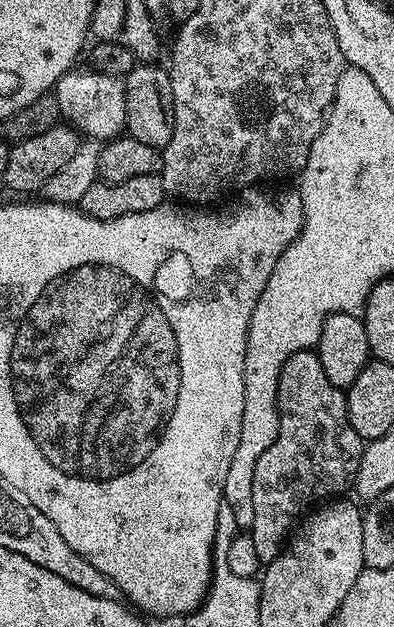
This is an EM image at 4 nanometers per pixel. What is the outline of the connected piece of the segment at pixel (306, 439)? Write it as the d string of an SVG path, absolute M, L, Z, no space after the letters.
M317 351L297 352L288 358L288 362L284 362L278 387L278 414L280 430L276 434L276 442L260 454L260 462L256 462L256 475L252 477L253 517L248 535L256 546L256 554L263 566L271 564L280 555L292 529L315 505L345 493L342 491L353 485L364 447L362 436L352 430L346 409L346 393L328 382L328 374L324 374L324 366L320 366Z

